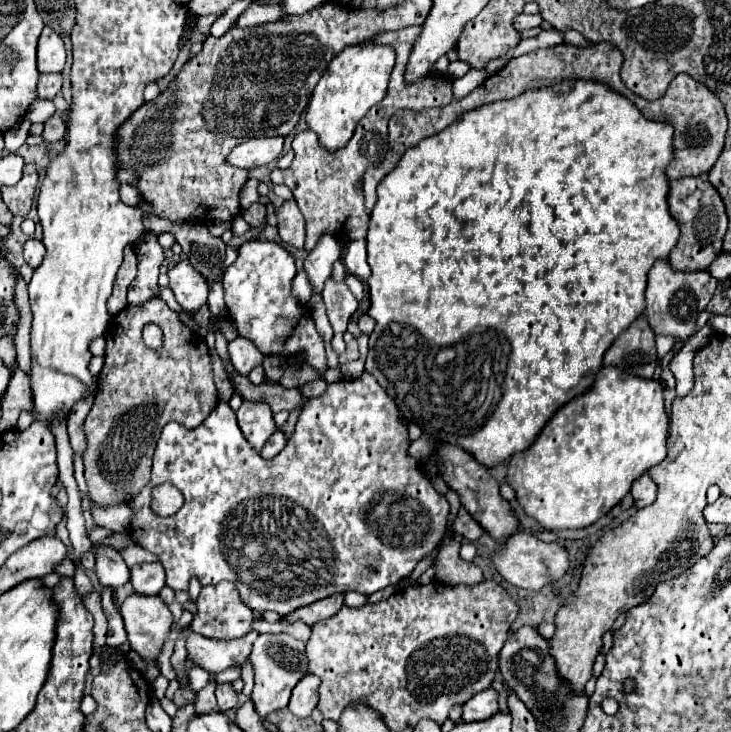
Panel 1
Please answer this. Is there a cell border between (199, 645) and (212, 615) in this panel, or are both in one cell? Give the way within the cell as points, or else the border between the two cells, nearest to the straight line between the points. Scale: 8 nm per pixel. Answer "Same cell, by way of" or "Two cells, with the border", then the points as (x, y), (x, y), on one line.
Two cells, with the border (190, 625), (194, 632), (206, 636), (206, 638), (219, 641), (241, 638), (253, 629)

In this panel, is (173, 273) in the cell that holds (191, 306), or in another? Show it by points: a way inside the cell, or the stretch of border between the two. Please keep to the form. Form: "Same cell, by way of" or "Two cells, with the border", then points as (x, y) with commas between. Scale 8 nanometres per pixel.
Same cell, by way of (195, 295)

